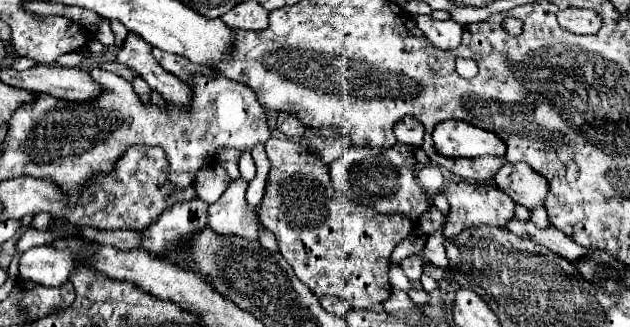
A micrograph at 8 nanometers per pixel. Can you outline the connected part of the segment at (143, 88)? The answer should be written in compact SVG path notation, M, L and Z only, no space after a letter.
M139 77L139 79L133 79L133 89L135 93L139 95L139 99L143 99L143 103L151 103L151 87Z

